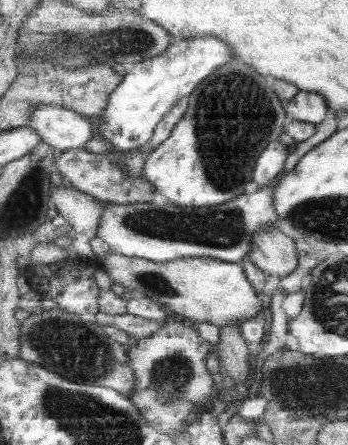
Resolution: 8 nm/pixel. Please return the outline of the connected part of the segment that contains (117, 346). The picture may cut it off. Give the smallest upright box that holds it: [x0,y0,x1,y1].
[18,310,136,397]

